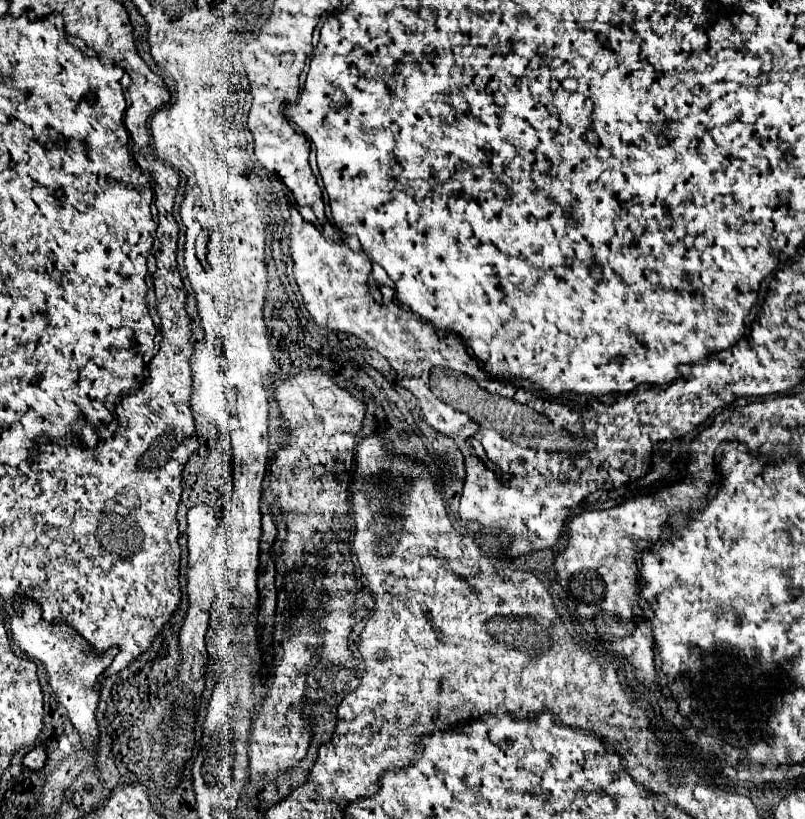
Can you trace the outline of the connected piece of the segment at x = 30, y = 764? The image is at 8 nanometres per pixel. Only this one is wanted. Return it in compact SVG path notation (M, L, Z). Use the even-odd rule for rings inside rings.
M38 745L38 747L34 747L32 751L28 751L28 753L24 755L22 765L24 765L26 769L30 769L30 771L40 771L40 769L46 765L46 759L48 759L46 747L44 747L44 745Z

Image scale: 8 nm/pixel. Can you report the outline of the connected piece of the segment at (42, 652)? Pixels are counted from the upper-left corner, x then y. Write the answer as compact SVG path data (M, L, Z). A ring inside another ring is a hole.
M4 599L4 609L8 609L8 613L10 613L10 627L12 627L12 637L14 637L16 645L30 659L38 659L46 667L50 685L52 685L58 701L66 707L72 725L80 733L82 747L86 751L96 751L96 745L100 739L100 731L98 731L98 723L96 723L96 707L100 701L100 681L102 681L100 675L112 663L114 655L118 653L118 647L114 647L114 653L110 649L96 657L96 653L88 645L88 641L82 635L74 633L74 629L70 625L44 623L42 609L34 601L22 603L22 609L20 609L22 613L16 613L12 601Z

